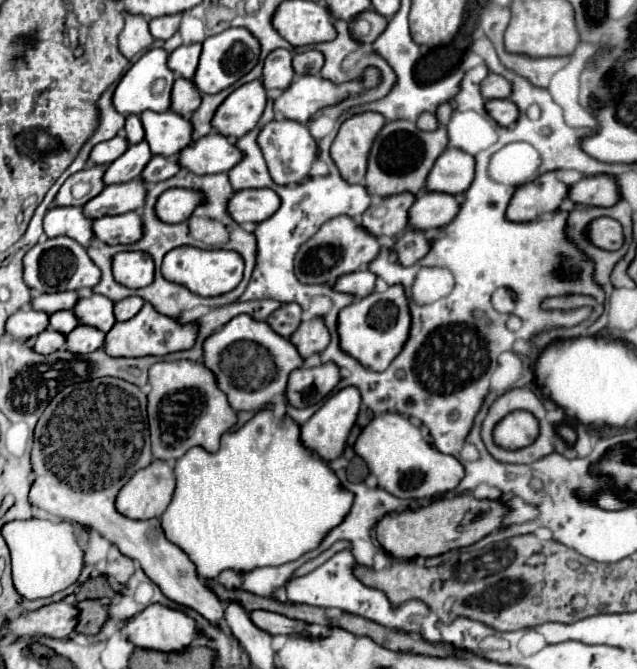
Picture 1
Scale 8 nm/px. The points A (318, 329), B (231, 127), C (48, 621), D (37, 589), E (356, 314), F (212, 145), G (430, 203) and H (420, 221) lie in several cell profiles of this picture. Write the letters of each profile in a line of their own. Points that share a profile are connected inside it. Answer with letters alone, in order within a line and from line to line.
A
B
C
D
E
F
G H

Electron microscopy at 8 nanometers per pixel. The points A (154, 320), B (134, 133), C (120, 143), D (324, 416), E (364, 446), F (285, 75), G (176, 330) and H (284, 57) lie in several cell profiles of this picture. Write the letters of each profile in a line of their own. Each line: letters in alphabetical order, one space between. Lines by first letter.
A G
B
C
D
E
F H

